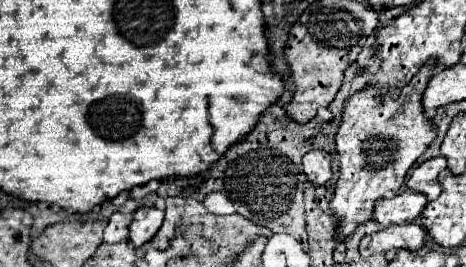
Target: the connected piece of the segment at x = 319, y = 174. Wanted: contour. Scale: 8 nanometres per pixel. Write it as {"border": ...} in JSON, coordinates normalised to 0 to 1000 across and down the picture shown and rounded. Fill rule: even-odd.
{"border":[[[667,562],[663,577],[655,577],[650,584],[650,644],[655,644],[659,674],[672,697],[697,697],[715,659],[710,607],[715,599],[697,562]]]}

